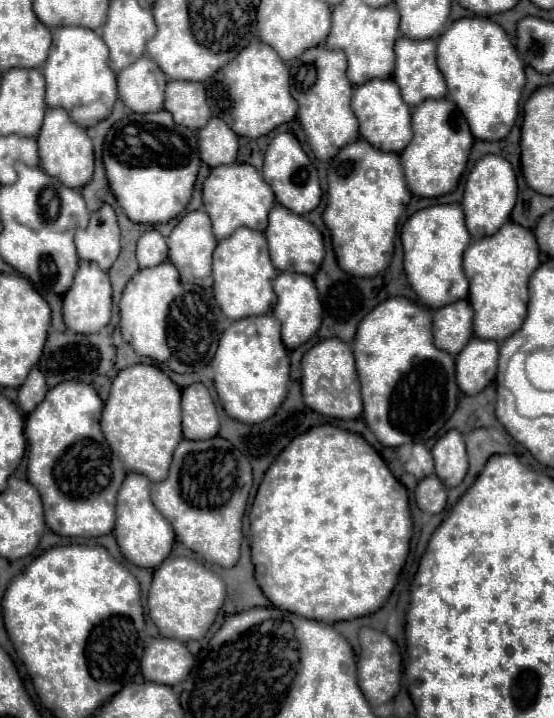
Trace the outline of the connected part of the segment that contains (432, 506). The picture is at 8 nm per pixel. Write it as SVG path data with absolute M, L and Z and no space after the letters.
M436 474L426 476L424 480L418 482L416 488L416 504L420 506L420 510L428 512L428 514L436 514L442 512L446 506L446 486L438 480Z

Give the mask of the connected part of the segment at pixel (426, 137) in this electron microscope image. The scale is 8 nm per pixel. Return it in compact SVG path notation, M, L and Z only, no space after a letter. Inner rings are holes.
M448 98L426 100L424 104L420 104L420 108L412 110L412 130L412 144L408 144L408 148L400 154L408 190L420 198L450 194L458 186L474 144L474 136L470 134L464 114L454 108Z

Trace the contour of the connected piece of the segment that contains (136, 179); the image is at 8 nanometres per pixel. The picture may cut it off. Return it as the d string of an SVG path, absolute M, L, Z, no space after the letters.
M166 110L154 114L128 114L124 120L114 124L104 140L104 168L120 208L132 222L140 224L162 224L176 218L190 202L194 182L198 178L200 156L196 144L196 132L184 126L176 126L172 114Z

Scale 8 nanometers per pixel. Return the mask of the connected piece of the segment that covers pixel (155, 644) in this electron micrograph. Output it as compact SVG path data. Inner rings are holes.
M154 638L144 650L144 660L140 662L142 676L156 684L174 686L182 682L194 666L194 656L180 640Z

